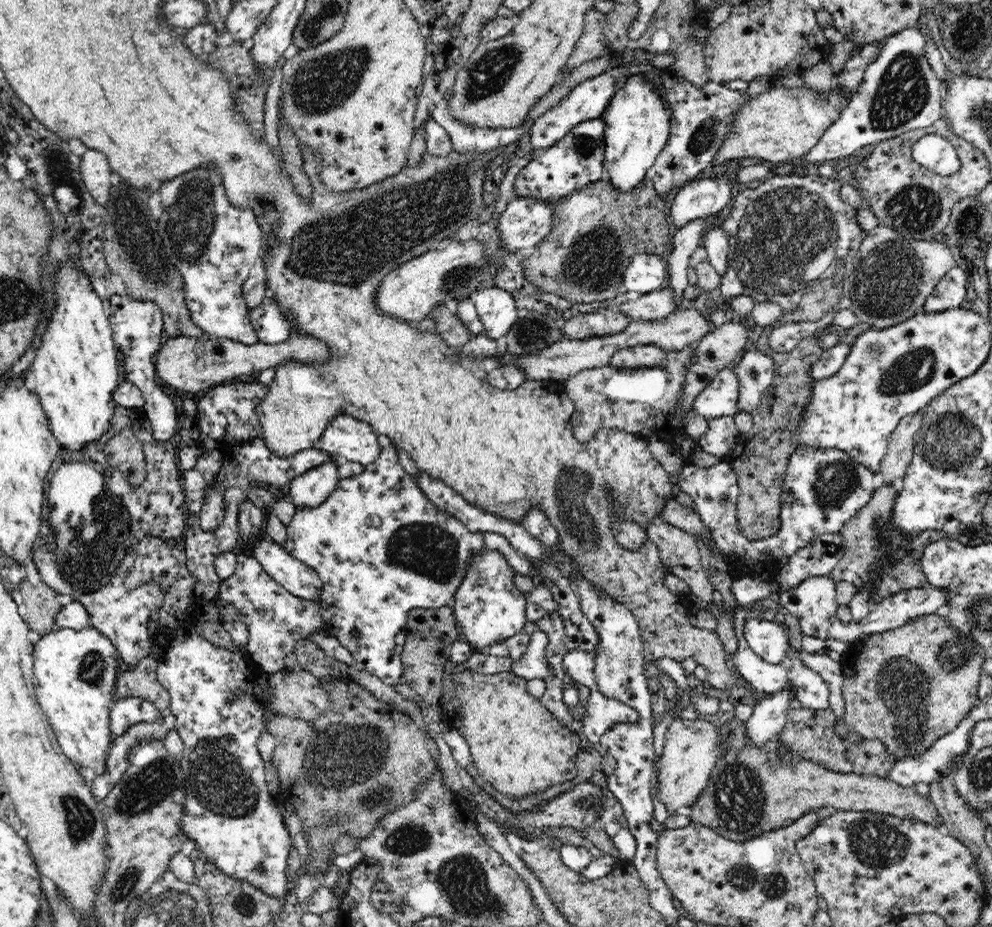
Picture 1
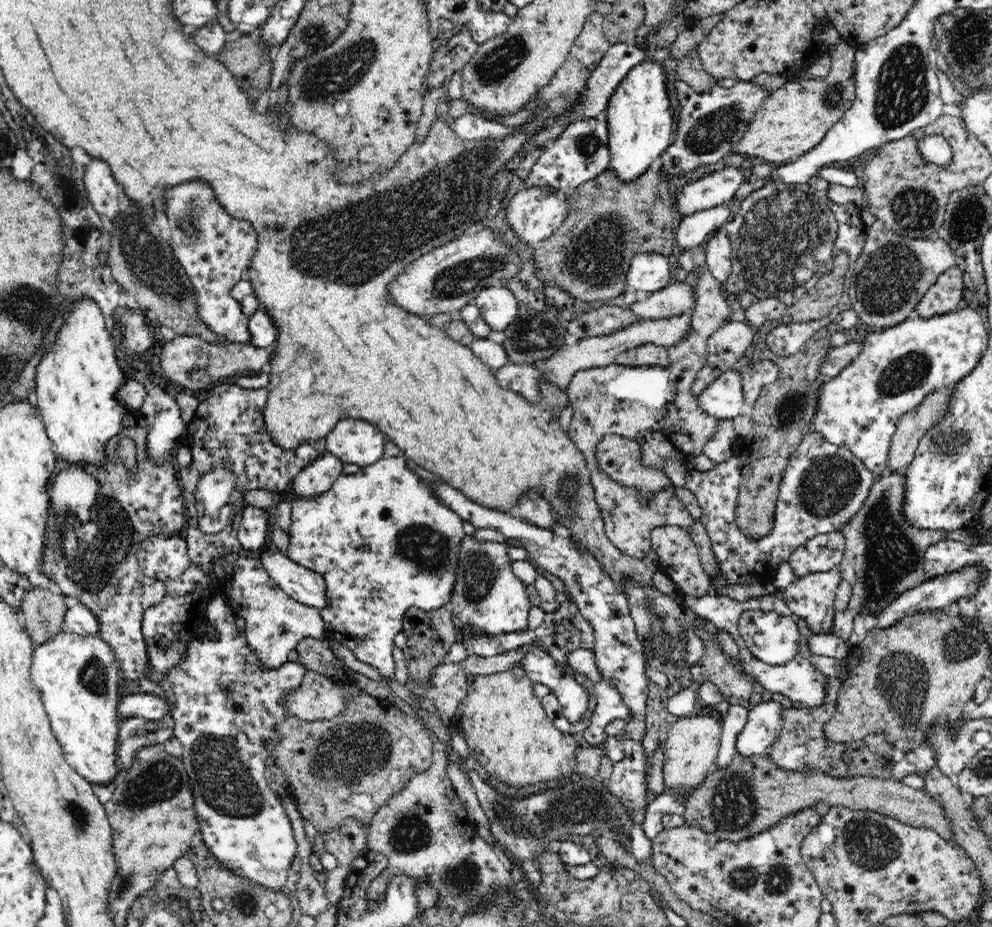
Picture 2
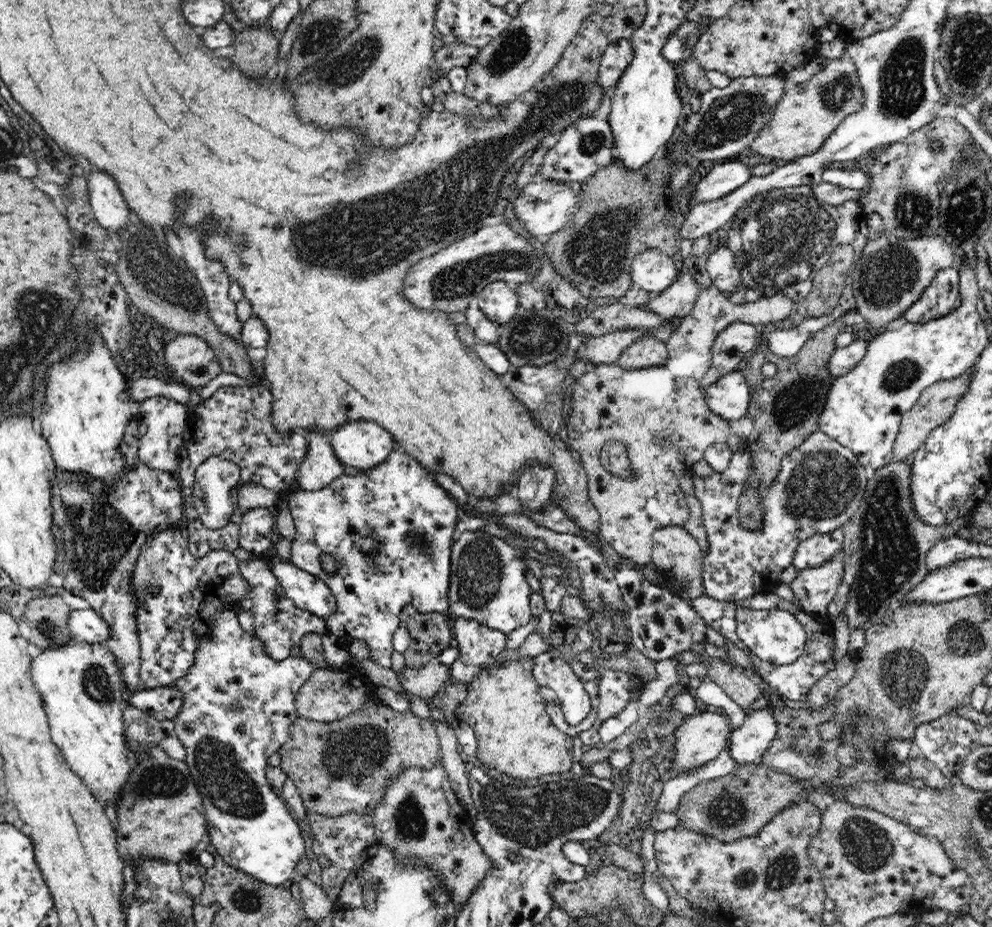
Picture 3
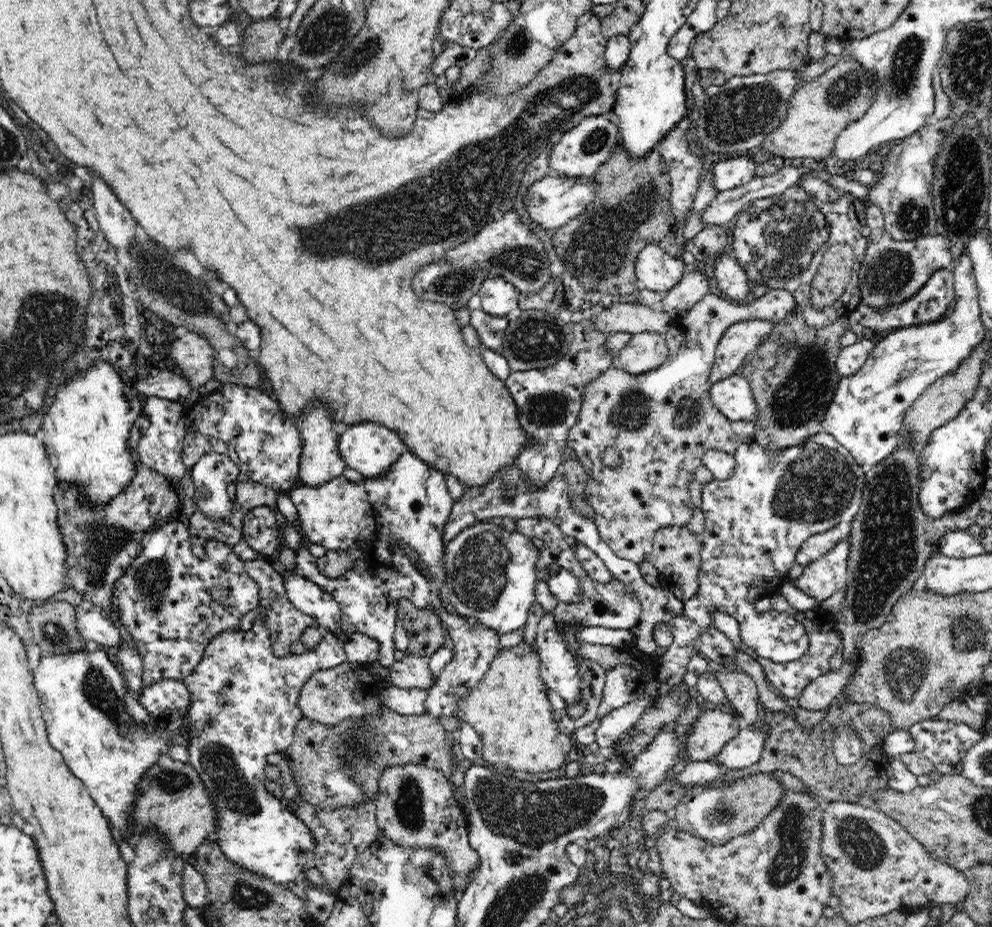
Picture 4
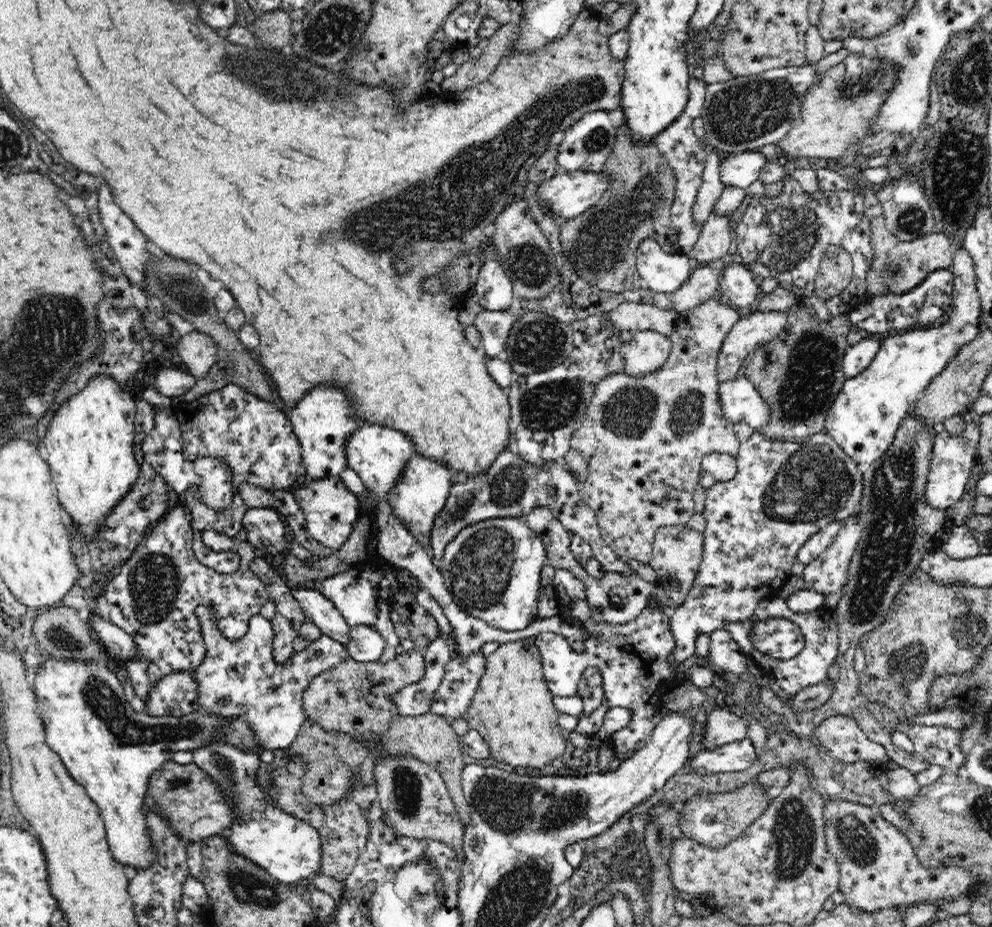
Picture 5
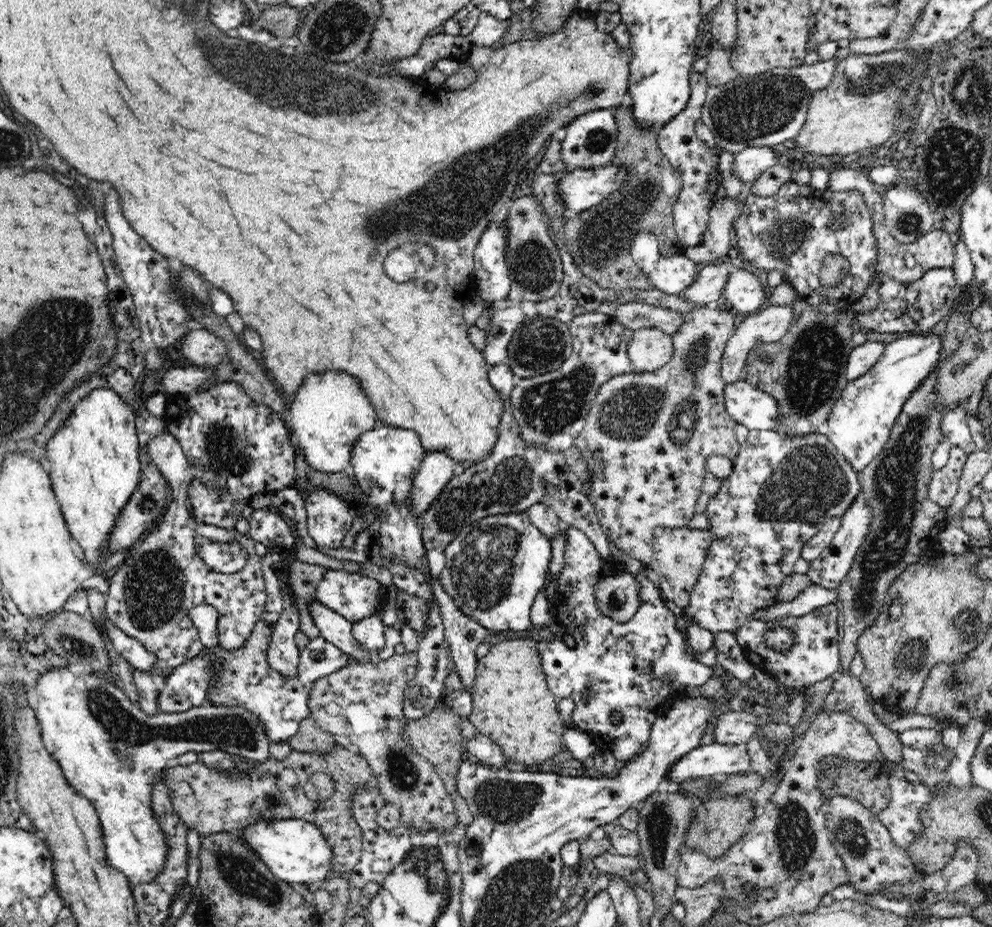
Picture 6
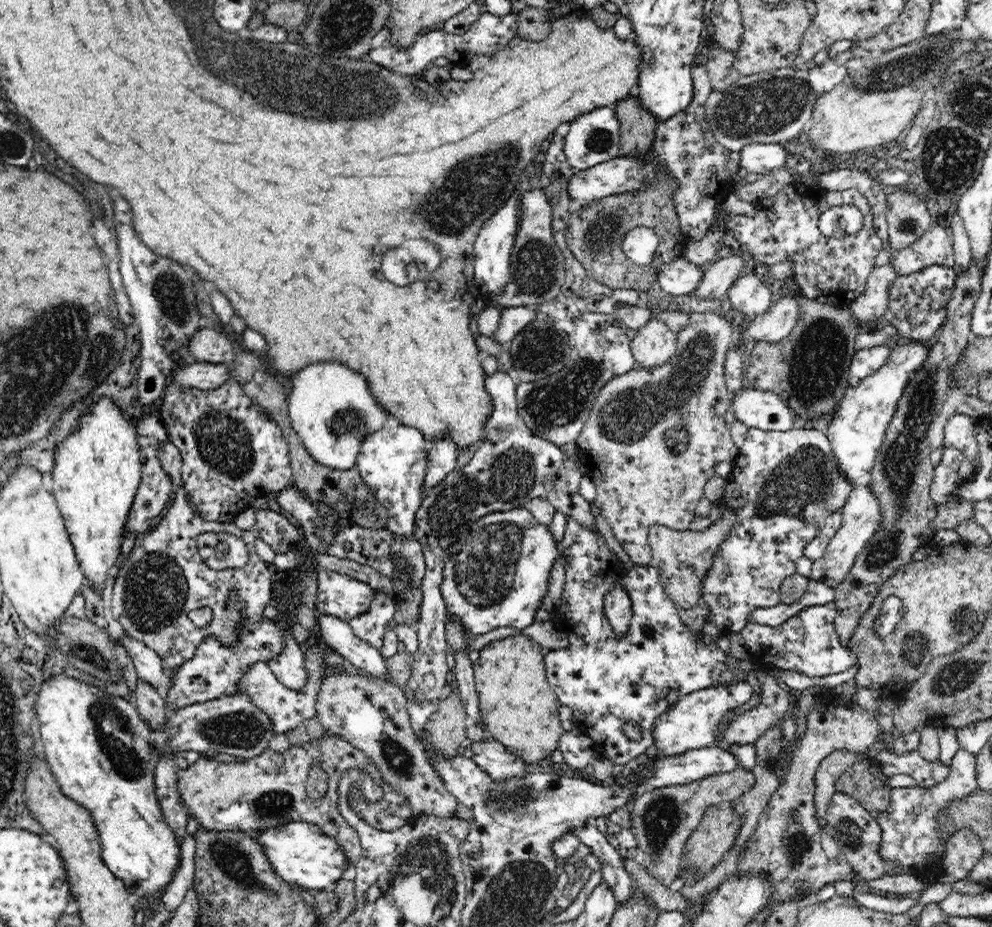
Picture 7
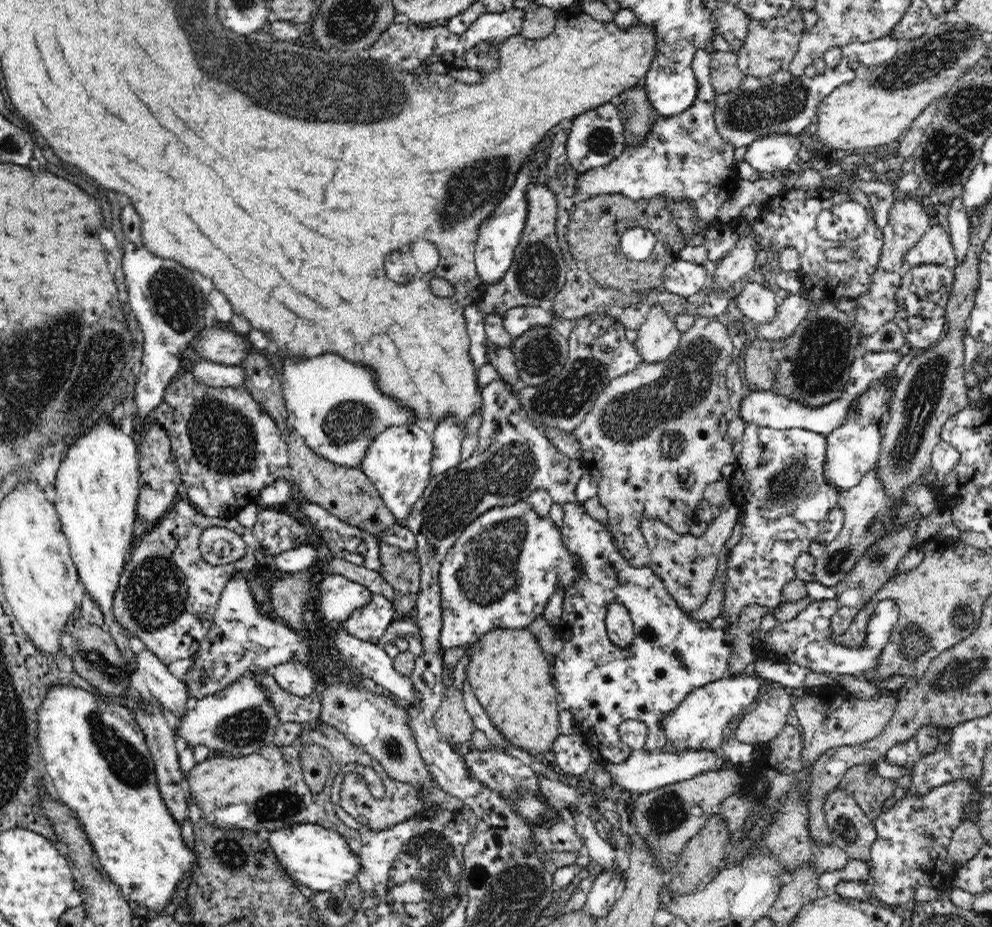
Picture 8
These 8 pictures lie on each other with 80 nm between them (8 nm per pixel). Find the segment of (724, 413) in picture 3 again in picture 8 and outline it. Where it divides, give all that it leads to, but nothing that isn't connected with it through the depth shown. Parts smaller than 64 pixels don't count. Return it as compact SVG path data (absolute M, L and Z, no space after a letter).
M756 391L742 398L739 416L744 422L754 423L760 427L775 429L802 428L818 434L828 435L834 428L842 426L848 420L848 414L852 410L854 410L854 403L845 399L836 399L824 406L812 408L769 391Z

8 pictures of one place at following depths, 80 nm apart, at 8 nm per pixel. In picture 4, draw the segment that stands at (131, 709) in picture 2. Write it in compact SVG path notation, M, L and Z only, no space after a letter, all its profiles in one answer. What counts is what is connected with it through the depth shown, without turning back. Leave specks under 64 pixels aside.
M182 679L159 680L136 697L156 722L178 723L190 710L190 691Z

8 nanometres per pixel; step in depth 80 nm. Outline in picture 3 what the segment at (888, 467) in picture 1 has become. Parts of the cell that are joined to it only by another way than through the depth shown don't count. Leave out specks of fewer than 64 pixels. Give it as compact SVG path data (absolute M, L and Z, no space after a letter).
M974 365L955 379L940 380L940 382L928 386L922 392L916 404L902 415L900 428L892 450L894 451L894 459L911 460L918 447L924 444L924 440L926 440L930 431L944 424L944 421L954 414L958 400L969 390L972 372L974 372Z

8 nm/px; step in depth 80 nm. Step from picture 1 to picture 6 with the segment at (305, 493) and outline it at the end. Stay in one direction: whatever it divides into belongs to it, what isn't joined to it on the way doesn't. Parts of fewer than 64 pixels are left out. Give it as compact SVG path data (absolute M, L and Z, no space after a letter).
M336 369L310 374L293 396L289 414L290 423L288 428L296 441L296 446L302 449L304 457L306 457L312 468L326 473L352 475L353 468L350 460L356 440L364 432L368 432L368 430L380 425L379 418L376 416L376 409L372 407L370 399L364 395L364 391L362 391L362 387L360 387L356 378L344 374L344 372L336 371Z

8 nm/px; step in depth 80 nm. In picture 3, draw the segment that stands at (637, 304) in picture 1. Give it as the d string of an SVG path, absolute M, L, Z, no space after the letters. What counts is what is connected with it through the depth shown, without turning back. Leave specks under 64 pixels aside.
M681 271L679 277L666 290L658 293L647 304L649 310L666 320L686 316L700 294L700 284L692 274Z

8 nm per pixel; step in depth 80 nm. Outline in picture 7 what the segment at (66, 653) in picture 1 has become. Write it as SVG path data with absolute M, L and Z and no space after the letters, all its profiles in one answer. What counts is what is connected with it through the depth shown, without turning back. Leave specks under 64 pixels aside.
M54 676L42 684L36 712L40 721L40 740L45 748L45 761L51 773L64 796L75 800L91 814L99 834L102 860L114 877L124 881L133 899L167 888L180 866L181 847L174 831L166 823L156 797L154 776L157 760L164 753L176 754L187 750L212 754L224 752L247 760L268 749L270 739L276 734L272 720L266 713L256 707L246 693L235 690L214 700L182 707L167 718L164 728L151 730L148 723L140 718L133 701L126 701L120 694L114 696L105 693L104 688L79 679Z

